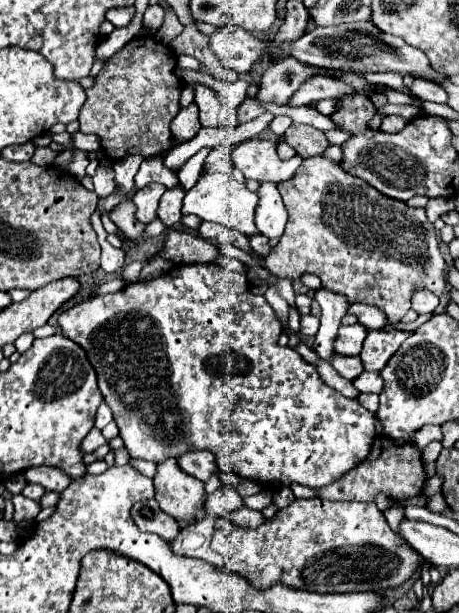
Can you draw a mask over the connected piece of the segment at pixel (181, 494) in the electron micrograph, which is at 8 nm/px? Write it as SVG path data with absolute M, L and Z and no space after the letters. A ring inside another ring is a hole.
M175 459L159 463L155 475L155 499L159 507L179 523L203 521L207 515L203 481L183 473Z

